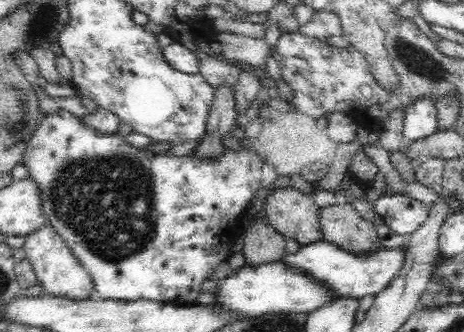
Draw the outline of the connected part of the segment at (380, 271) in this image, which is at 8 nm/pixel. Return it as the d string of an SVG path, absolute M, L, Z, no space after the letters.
M316 240L311 244L303 245L297 254L285 256L283 262L288 268L304 270L309 277L325 285L328 292L335 293L337 298L359 300L365 296L375 297L391 284L392 279L399 274L404 265L405 253L406 243L397 248L379 246L373 253L355 254L331 242Z

